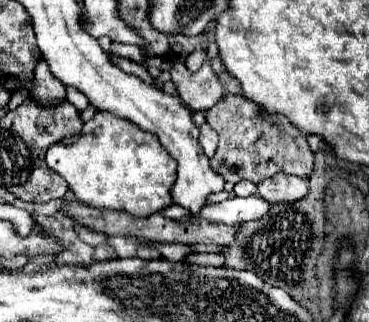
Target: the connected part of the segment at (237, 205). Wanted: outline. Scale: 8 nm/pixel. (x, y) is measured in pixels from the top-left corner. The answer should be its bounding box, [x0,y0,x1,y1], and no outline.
[200,196,272,224]

